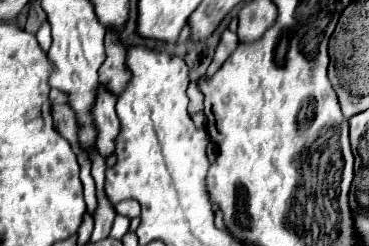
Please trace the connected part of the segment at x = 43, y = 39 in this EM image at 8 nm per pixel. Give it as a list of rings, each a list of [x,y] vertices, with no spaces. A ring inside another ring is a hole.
[[[43,23],[39,33],[37,33],[37,41],[39,41],[39,47],[47,53],[49,47],[51,47],[51,31],[49,31],[49,23]]]

